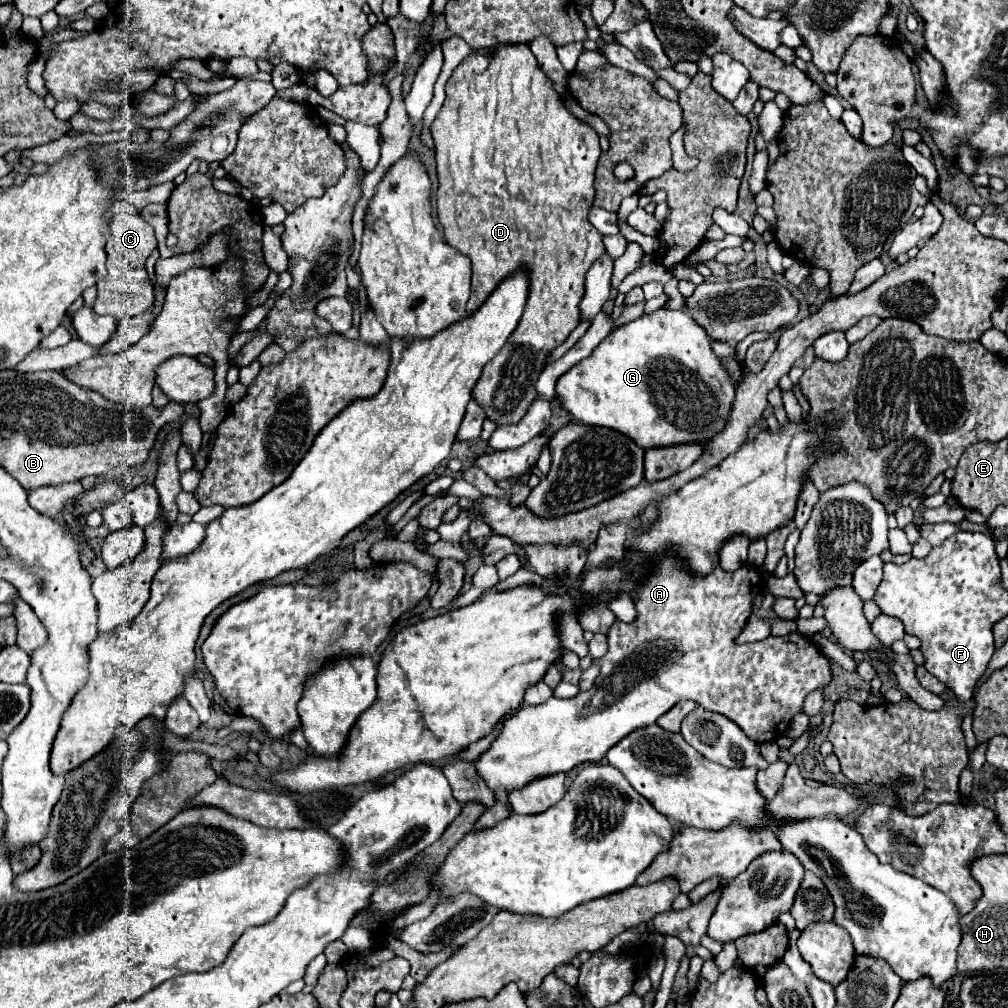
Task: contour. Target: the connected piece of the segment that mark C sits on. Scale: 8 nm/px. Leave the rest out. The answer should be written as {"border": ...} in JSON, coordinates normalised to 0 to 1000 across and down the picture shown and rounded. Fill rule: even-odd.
{"border":[[[113,212],[109,222],[109,234],[105,240],[107,274],[95,282],[97,284],[97,296],[93,302],[95,312],[109,312],[115,317],[123,317],[127,313],[141,312],[153,300],[153,284],[145,272],[143,260],[151,252],[155,242],[157,240],[153,234],[153,226],[139,214]]]}

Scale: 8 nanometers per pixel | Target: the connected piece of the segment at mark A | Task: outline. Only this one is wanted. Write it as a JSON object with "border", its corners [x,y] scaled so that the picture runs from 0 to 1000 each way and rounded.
{"border":[[[659,546],[659,548],[651,550],[651,554],[647,556],[647,560],[639,565],[635,577],[633,577],[631,583],[627,585],[627,595],[629,595],[629,601],[631,601],[631,607],[633,607],[633,609],[631,609],[631,615],[625,617],[625,619],[621,619],[621,617],[617,617],[617,615],[611,615],[611,617],[607,619],[605,627],[603,627],[603,647],[601,647],[597,653],[589,653],[589,655],[587,655],[587,659],[589,659],[591,663],[595,663],[595,669],[593,669],[593,673],[591,673],[591,679],[589,679],[583,687],[573,687],[573,688],[571,688],[569,692],[565,692],[565,694],[552,694],[552,692],[546,692],[544,696],[534,698],[534,700],[524,700],[524,698],[520,698],[508,712],[504,712],[504,714],[500,716],[500,722],[498,722],[496,730],[494,730],[494,732],[488,736],[488,740],[472,754],[472,764],[474,764],[474,768],[482,774],[482,778],[484,778],[486,784],[504,784],[504,786],[508,786],[510,782],[518,782],[520,778],[524,778],[524,776],[530,774],[530,772],[544,770],[544,768],[552,768],[552,766],[563,766],[563,764],[567,764],[567,762],[569,762],[571,758],[575,758],[575,756],[595,756],[595,754],[601,750],[601,746],[603,746],[609,738],[613,738],[619,730],[623,730],[625,726],[629,726],[629,724],[633,724],[633,722],[639,722],[639,720],[649,718],[649,716],[651,716],[657,708],[661,708],[673,694],[687,694],[687,696],[694,698],[694,700],[700,702],[700,704],[706,704],[706,706],[712,706],[712,708],[722,710],[722,712],[728,714],[744,732],[752,734],[754,738],[756,738],[756,736],[766,736],[766,734],[770,734],[772,730],[778,728],[778,724],[782,722],[784,714],[786,714],[790,708],[796,706],[798,692],[800,692],[806,685],[810,685],[810,683],[821,679],[821,677],[825,675],[825,667],[823,667],[823,657],[821,657],[821,653],[812,645],[812,641],[810,641],[802,631],[798,631],[798,629],[794,629],[794,627],[780,629],[780,631],[762,631],[760,635],[744,637],[744,639],[732,639],[732,637],[730,637],[730,633],[734,631],[734,627],[738,625],[738,621],[740,621],[740,617],[742,617],[742,613],[744,613],[744,609],[746,609],[748,593],[750,593],[752,587],[756,587],[756,585],[758,585],[756,567],[750,565],[746,560],[738,560],[738,562],[734,562],[734,563],[728,565],[728,567],[718,567],[718,565],[714,563],[714,560],[712,560],[704,569],[692,571],[692,569],[688,569],[688,567],[681,562],[681,558],[679,558],[675,552],[671,552],[669,548]]]}

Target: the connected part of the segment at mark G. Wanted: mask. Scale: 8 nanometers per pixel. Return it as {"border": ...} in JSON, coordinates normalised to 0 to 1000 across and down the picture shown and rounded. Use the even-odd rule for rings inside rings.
{"border":[[[655,306],[609,325],[583,355],[569,361],[552,379],[558,405],[573,419],[613,427],[637,444],[669,442],[681,438],[702,438],[718,425],[718,417],[728,397],[728,379],[720,371],[714,355],[704,345],[704,333],[681,310]]]}

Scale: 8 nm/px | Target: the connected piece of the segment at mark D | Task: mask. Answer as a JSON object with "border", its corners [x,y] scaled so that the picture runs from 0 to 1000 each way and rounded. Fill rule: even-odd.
{"border":[[[492,42],[484,54],[476,54],[474,50],[470,50],[466,56],[462,56],[452,65],[446,79],[442,81],[440,105],[437,107],[433,119],[429,121],[427,131],[431,137],[433,163],[435,163],[435,167],[433,167],[433,173],[435,173],[435,188],[433,188],[435,216],[440,226],[442,240],[448,242],[450,246],[454,246],[458,252],[462,252],[468,258],[468,294],[464,298],[464,312],[468,312],[474,306],[474,302],[478,302],[486,294],[486,290],[494,284],[496,278],[500,278],[504,272],[514,268],[518,262],[524,264],[524,268],[526,268],[526,294],[524,294],[518,317],[516,317],[514,325],[506,331],[506,337],[502,337],[500,345],[480,363],[480,369],[470,383],[470,395],[474,395],[474,401],[480,403],[482,415],[490,417],[496,423],[510,421],[522,411],[524,403],[532,395],[532,377],[538,369],[542,353],[552,343],[556,343],[563,335],[563,331],[575,321],[573,302],[575,302],[575,296],[579,294],[579,286],[577,286],[579,274],[581,274],[585,262],[589,262],[589,258],[593,258],[593,254],[597,254],[597,250],[601,250],[599,242],[597,242],[597,232],[593,232],[593,228],[583,220],[585,206],[589,204],[589,169],[591,169],[591,161],[597,153],[595,151],[595,135],[591,133],[591,129],[585,123],[577,121],[562,107],[558,95],[550,87],[550,81],[544,79],[542,71],[536,67],[534,58],[528,54],[524,44],[498,44],[498,42]]]}

